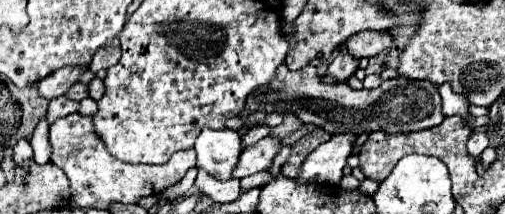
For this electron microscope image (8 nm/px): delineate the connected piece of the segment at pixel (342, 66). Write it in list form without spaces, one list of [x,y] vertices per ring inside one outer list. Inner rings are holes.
[[[339,53],[333,63],[327,69],[327,75],[339,79],[339,81],[347,81],[359,67],[359,59],[353,57],[351,53]]]

